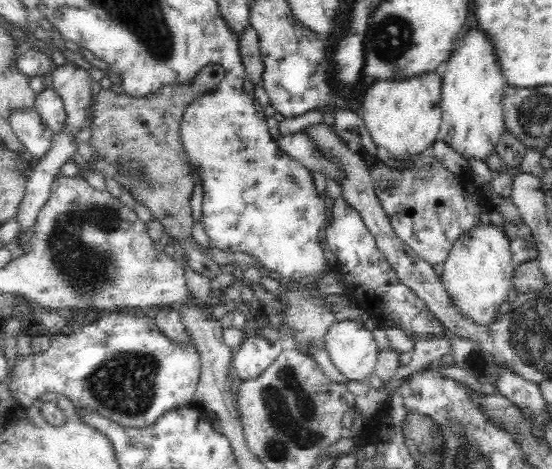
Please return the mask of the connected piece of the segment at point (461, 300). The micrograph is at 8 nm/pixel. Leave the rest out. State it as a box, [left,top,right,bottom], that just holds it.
[440,225,513,326]

